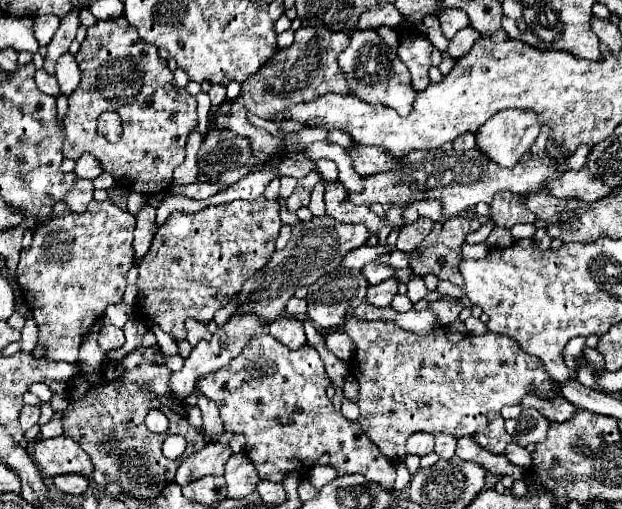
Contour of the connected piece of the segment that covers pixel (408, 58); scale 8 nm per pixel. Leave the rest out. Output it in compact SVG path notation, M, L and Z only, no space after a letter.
M414 28L400 30L400 46L396 48L396 54L408 66L412 76L412 86L416 86L418 92L430 84L428 78L428 70L432 66L430 52L432 52L432 42L420 36L418 30Z

